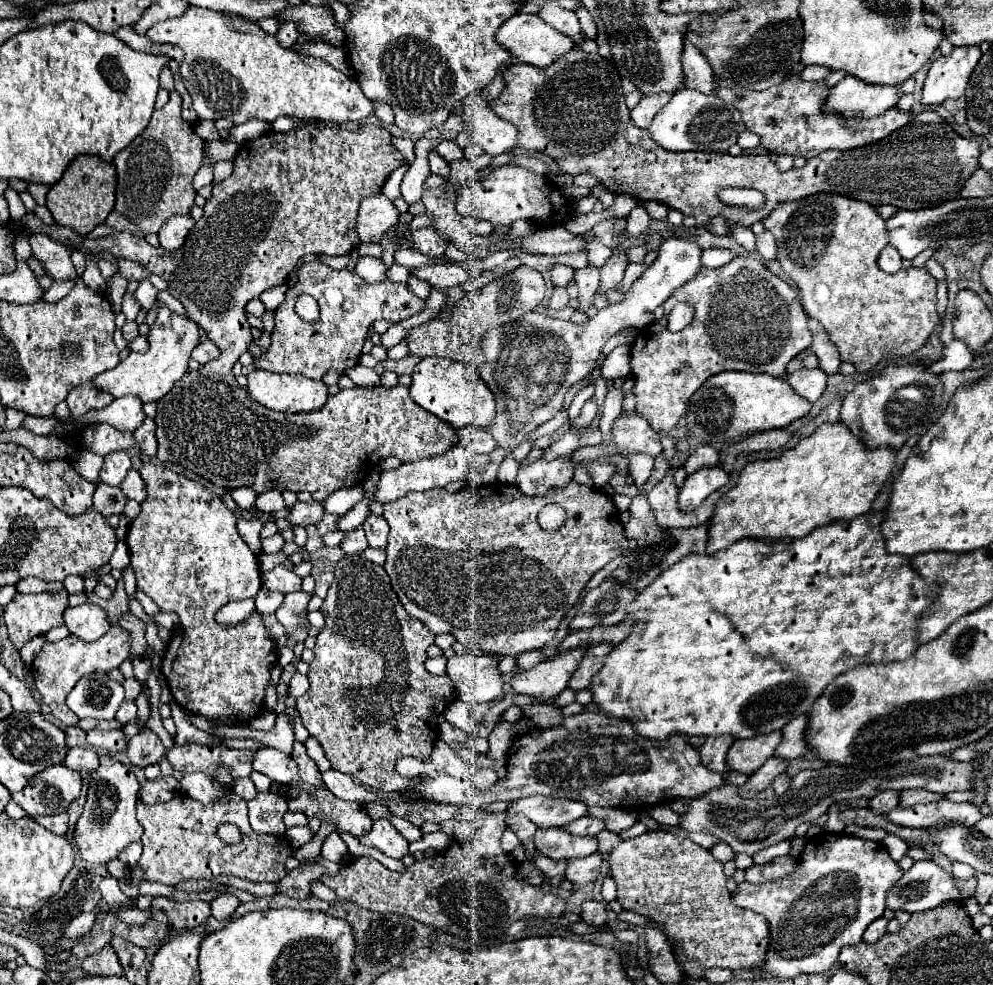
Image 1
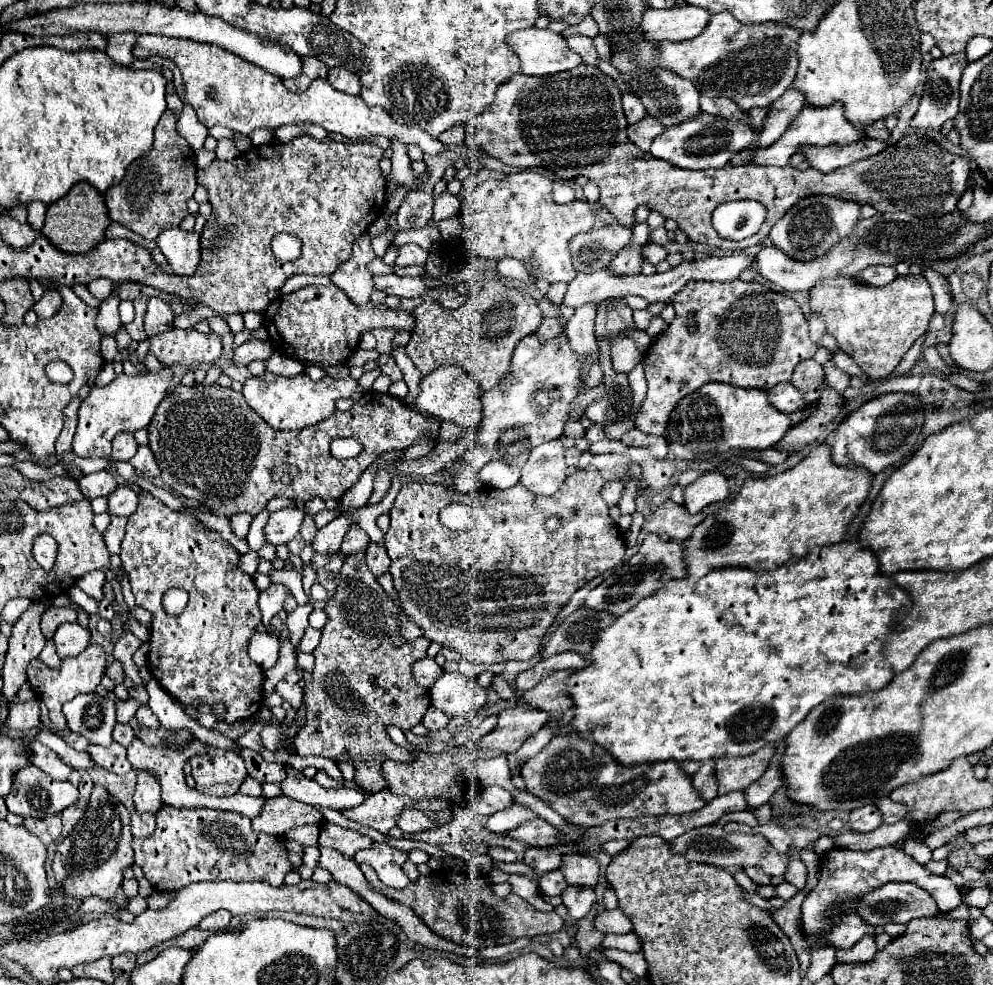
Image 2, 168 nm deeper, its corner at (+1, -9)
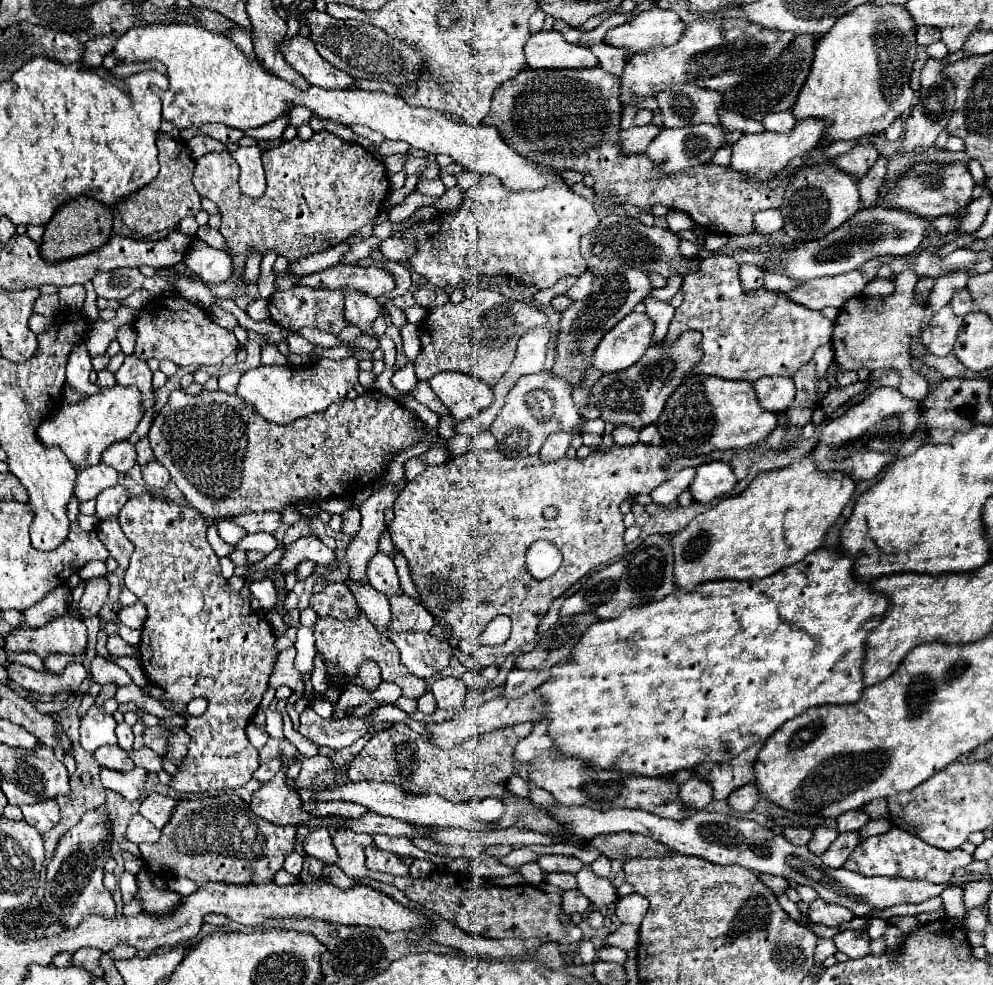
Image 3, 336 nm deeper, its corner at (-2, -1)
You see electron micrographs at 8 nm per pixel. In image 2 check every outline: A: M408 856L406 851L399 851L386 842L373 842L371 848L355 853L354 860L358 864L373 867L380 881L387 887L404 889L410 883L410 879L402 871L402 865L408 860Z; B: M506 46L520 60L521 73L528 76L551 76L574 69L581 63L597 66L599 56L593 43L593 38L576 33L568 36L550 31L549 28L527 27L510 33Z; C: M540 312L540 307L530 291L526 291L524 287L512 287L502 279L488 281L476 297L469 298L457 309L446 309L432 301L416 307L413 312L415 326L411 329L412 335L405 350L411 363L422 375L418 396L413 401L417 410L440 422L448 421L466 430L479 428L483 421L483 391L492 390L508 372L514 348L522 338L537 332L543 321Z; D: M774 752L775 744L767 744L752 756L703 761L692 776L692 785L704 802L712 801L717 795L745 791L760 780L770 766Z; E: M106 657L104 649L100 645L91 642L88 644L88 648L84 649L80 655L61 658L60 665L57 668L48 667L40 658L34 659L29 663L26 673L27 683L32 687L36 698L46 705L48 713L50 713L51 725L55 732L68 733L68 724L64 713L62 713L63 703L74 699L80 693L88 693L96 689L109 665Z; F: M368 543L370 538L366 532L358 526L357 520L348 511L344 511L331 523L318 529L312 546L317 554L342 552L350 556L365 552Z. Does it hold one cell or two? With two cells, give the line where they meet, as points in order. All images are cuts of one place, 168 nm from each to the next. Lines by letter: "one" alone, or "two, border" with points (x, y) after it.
A: one
B: two, border (565, 36), (565, 43), (583, 62)
C: two, border (422, 376), (438, 365), (457, 364), (476, 382), (482, 391)
D: two, border (716, 760), (714, 769), (717, 794)
E: one
F: two, border (357, 525), (353, 525), (344, 534), (339, 551)

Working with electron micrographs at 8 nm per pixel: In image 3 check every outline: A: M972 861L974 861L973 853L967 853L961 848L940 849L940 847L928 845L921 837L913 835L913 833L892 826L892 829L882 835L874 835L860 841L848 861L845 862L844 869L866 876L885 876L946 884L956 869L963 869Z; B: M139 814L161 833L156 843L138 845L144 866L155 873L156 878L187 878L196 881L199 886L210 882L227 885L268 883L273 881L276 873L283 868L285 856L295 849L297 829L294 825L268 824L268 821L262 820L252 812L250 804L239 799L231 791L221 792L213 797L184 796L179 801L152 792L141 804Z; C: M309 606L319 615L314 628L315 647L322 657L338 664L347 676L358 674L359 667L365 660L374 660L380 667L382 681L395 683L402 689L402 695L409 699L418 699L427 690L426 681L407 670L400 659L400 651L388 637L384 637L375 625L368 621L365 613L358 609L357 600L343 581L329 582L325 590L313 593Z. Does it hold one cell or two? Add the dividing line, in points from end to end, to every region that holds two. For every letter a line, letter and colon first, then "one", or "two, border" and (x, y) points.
A: one
B: two, border (178, 801), (172, 810), (170, 818), (160, 830)
C: two, border (360, 613), (345, 619), (327, 615), (319, 617)

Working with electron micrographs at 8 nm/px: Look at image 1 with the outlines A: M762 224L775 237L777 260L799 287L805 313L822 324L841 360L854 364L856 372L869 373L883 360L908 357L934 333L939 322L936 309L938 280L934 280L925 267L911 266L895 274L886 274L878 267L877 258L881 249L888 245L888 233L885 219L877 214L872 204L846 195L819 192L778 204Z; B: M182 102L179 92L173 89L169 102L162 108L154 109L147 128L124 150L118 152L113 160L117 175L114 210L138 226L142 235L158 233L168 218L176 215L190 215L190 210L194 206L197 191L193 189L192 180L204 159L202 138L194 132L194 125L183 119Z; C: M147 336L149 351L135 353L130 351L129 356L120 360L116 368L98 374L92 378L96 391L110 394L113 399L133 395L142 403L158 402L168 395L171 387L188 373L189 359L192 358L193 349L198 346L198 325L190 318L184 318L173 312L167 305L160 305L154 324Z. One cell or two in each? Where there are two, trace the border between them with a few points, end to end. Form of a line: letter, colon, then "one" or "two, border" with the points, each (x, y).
A: one
B: one
C: one

